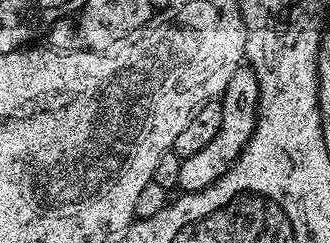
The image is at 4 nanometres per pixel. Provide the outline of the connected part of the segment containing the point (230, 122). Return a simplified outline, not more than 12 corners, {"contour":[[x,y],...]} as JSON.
{"contour":[[249,65],[232,73],[220,130],[182,160],[178,187],[199,191],[224,177],[258,120]]}

